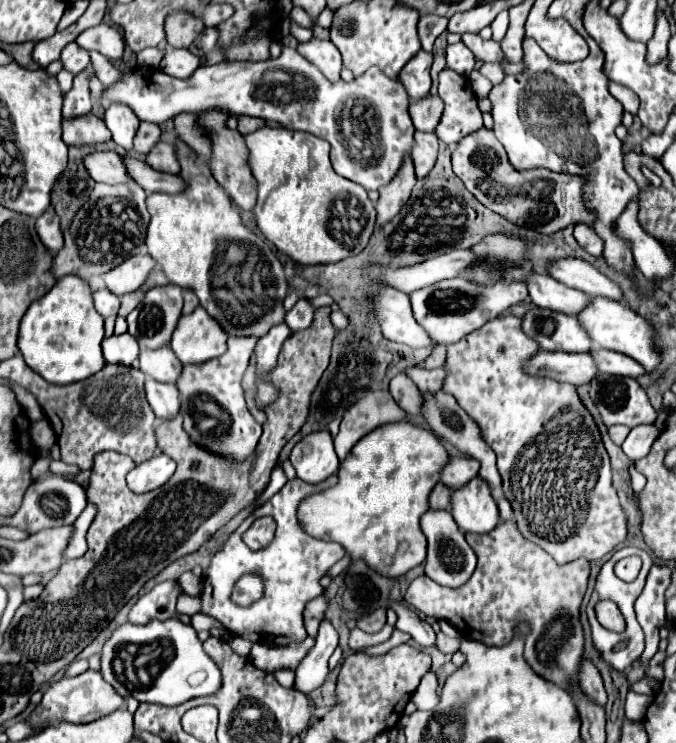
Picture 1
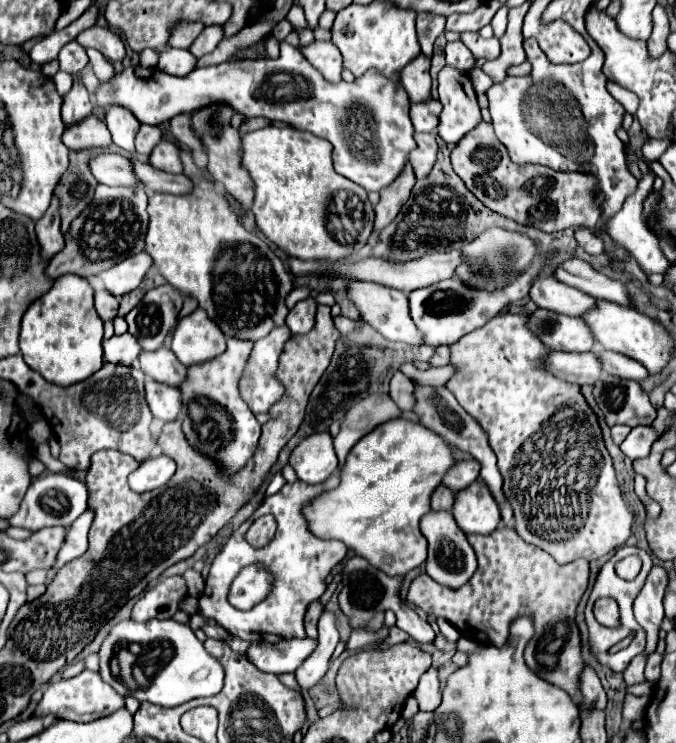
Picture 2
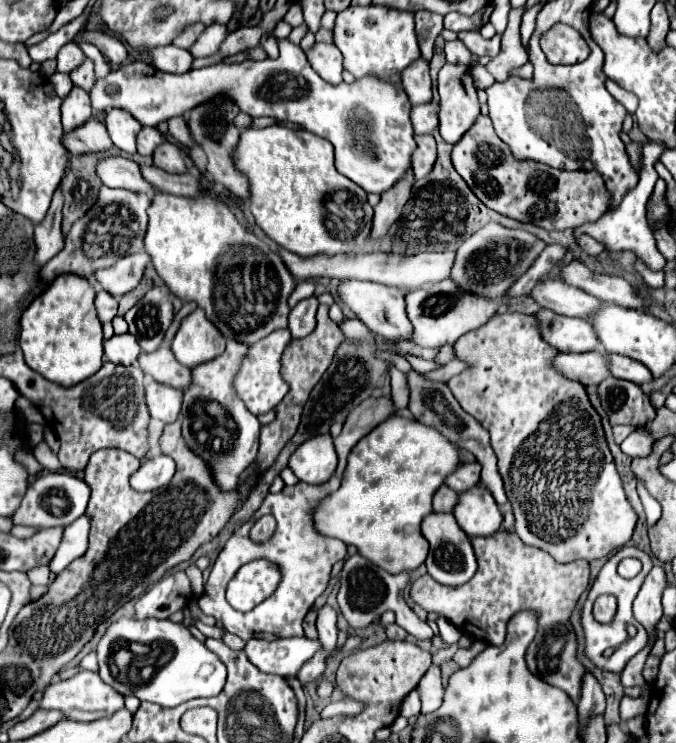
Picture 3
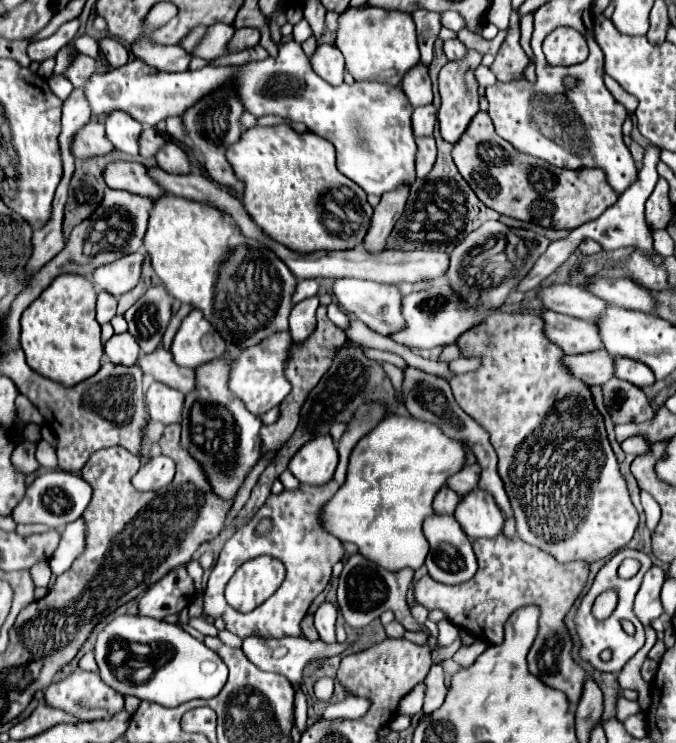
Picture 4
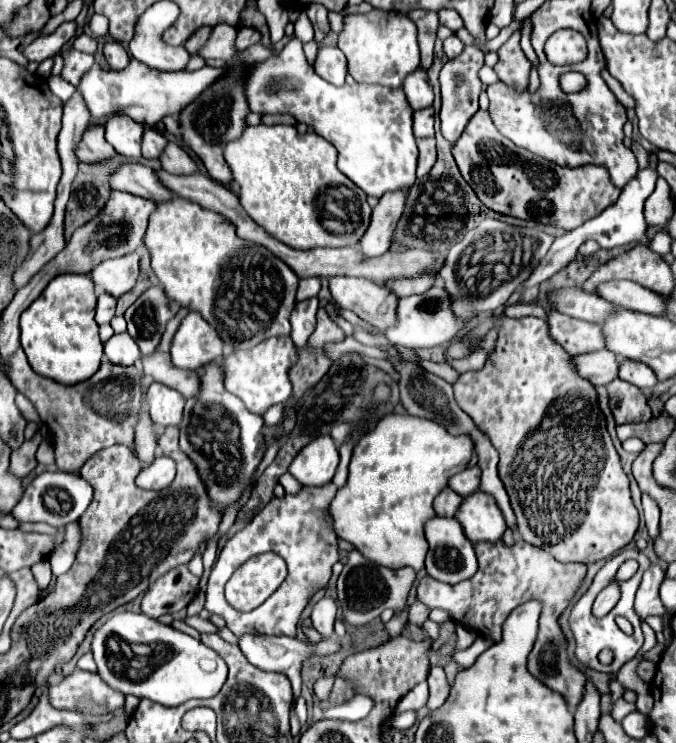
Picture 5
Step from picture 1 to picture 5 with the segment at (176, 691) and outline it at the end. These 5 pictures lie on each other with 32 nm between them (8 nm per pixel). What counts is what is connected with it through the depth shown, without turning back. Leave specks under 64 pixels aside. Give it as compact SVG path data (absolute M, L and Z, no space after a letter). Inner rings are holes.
M130 610L114 612L94 632L92 654L98 664L98 674L108 686L164 706L176 706L192 698L212 698L228 674L226 662L200 640Z

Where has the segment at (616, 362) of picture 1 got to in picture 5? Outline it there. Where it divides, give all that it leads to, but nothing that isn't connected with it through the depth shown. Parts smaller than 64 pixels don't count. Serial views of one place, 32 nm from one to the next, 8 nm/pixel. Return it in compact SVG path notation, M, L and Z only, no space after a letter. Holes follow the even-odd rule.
M624 360L624 364L620 366L620 380L626 380L638 388L654 388L658 384L658 378L652 368L632 360Z

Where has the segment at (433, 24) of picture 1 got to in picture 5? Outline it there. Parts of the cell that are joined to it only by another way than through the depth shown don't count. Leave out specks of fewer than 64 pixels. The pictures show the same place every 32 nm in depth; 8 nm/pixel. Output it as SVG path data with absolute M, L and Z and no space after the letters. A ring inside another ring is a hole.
M412 10L408 12L408 18L414 20L418 26L418 42L422 50L422 70L428 70L432 64L432 54L434 54L434 40L436 40L436 30L438 30L438 16L436 12L430 10Z

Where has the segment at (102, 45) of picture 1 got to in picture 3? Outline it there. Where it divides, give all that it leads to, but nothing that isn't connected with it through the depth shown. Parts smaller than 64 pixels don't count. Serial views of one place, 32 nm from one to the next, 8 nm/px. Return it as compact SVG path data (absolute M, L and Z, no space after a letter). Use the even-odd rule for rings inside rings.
M102 30L82 32L80 38L86 38L86 40L90 40L92 44L96 44L98 50L104 54L104 58L106 58L112 66L124 64L126 56L128 56L126 46L124 46L120 40L116 40L116 36L112 36L110 32L102 32Z

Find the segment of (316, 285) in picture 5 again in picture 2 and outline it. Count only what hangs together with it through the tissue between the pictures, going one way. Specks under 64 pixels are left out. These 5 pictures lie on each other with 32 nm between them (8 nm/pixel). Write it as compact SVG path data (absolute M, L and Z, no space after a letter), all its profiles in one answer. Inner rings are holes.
M298 286L298 288L294 288L294 290L288 294L288 298L286 298L286 306L292 308L298 300L304 300L304 298L308 298L310 294L312 294L312 288L310 288L310 286Z

